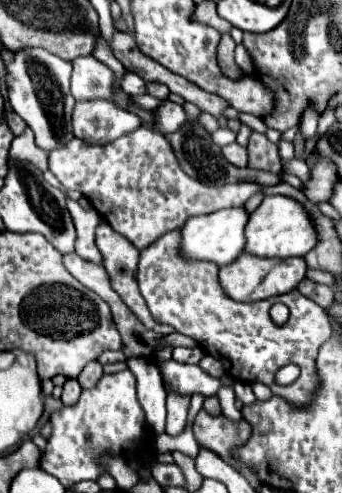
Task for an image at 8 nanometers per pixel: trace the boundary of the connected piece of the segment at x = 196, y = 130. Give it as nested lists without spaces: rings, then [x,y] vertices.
[[[185,123],[181,131],[173,133],[173,135],[167,135],[167,139],[171,141],[171,147],[175,149],[175,155],[183,167],[183,171],[187,175],[191,175],[193,179],[205,183],[205,185],[225,185],[225,183],[239,183],[239,181],[253,181],[261,185],[272,186],[280,182],[280,178],[277,175],[272,175],[269,172],[262,170],[239,169],[239,167],[233,167],[231,163],[227,163],[227,159],[221,155],[221,149],[211,141],[211,135],[199,125],[199,123]]]

